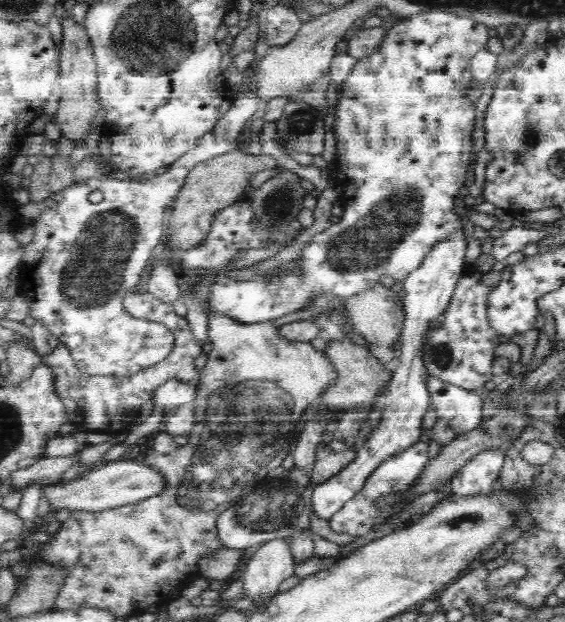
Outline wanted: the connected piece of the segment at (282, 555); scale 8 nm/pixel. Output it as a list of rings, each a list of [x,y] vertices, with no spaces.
[[[276,538],[259,546],[242,576],[242,593],[248,595],[255,605],[276,595],[278,585],[294,575],[296,566],[284,538]]]

